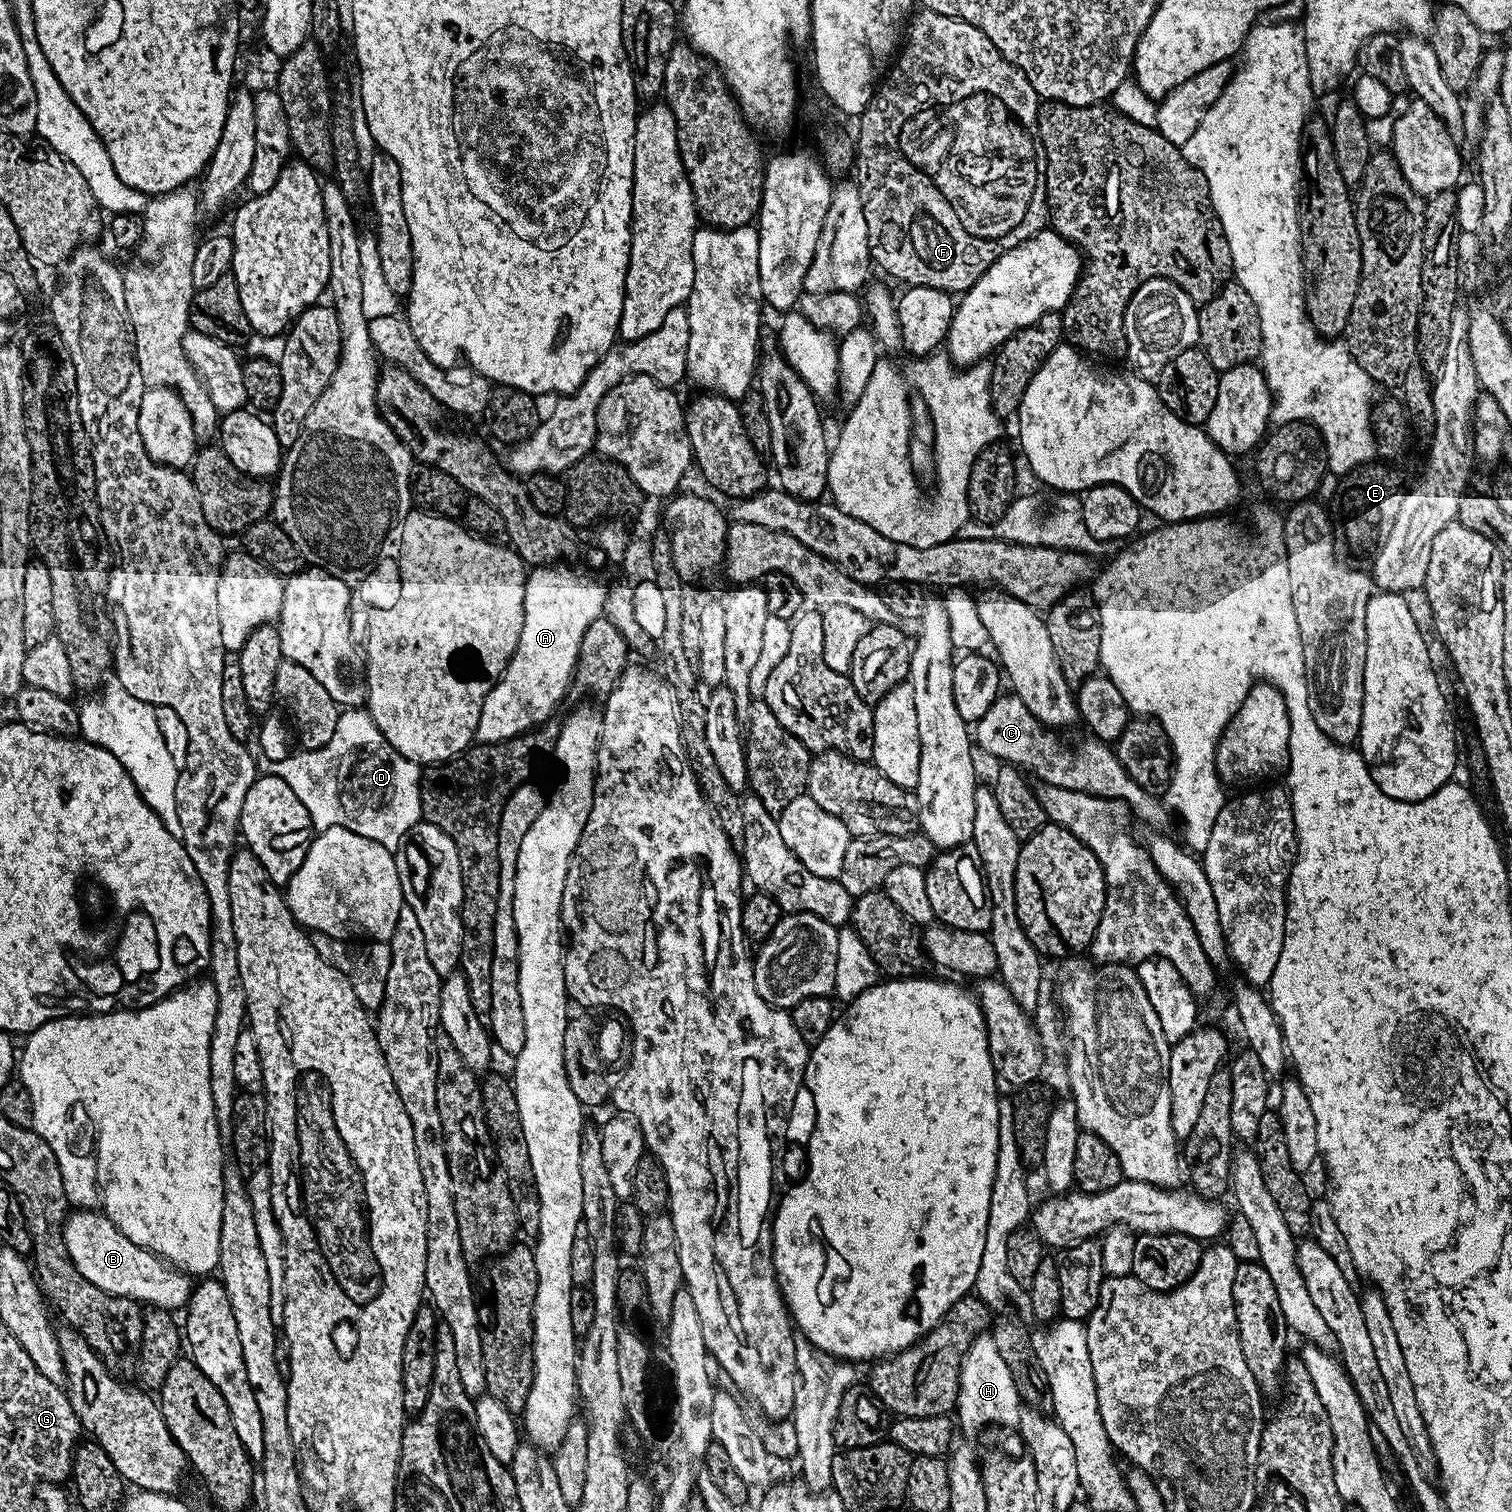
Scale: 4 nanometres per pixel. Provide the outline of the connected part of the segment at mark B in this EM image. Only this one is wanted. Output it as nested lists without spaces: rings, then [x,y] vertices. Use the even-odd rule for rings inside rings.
[[[73,1211],[64,1221],[64,1241],[78,1274],[112,1296],[125,1296],[144,1306],[169,1310],[183,1309],[192,1297],[193,1277],[147,1252],[140,1244],[130,1242],[102,1212]]]

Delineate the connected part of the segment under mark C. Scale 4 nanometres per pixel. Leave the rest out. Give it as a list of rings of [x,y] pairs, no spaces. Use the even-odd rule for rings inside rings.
[[[1000,694],[986,710],[986,714],[974,724],[974,744],[988,756],[997,756],[1000,762],[1007,762],[1013,767],[1029,770],[1032,767],[1041,783],[1072,792],[1090,793],[1100,799],[1112,802],[1124,799],[1136,811],[1140,820],[1148,824],[1156,824],[1163,818],[1166,808],[1155,800],[1149,789],[1138,786],[1126,774],[1122,762],[1118,762],[1115,751],[1105,741],[1093,736],[1086,736],[1072,750],[1061,746],[1054,738],[1055,733],[1026,710],[1022,698],[1014,694]]]

